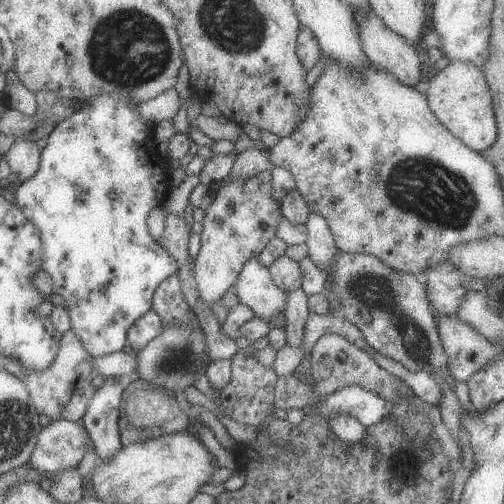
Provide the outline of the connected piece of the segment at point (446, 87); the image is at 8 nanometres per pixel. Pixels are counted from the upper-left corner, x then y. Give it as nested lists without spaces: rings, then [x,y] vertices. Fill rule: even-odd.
[[[451,62],[422,87],[422,92],[438,122],[468,148],[480,153],[496,142],[498,129],[492,93],[481,68],[469,62]]]

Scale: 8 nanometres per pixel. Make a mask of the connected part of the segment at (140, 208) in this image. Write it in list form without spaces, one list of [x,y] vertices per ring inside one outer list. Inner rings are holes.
[[[110,92],[94,96],[83,103],[80,112],[76,112],[74,116],[70,116],[68,120],[64,120],[62,124],[59,124],[54,129],[54,132],[48,137],[49,143],[42,153],[42,170],[32,180],[20,185],[15,194],[17,202],[24,209],[24,212],[27,213],[28,218],[43,233],[44,244],[47,245],[44,248],[44,269],[54,276],[56,282],[56,290],[54,292],[65,298],[70,317],[72,318],[72,328],[82,338],[93,358],[108,356],[108,354],[128,348],[128,338],[126,337],[128,328],[152,308],[153,294],[158,288],[158,284],[164,278],[177,274],[179,271],[176,260],[152,238],[148,226],[150,211],[154,207],[161,206],[166,200],[172,185],[169,179],[171,171],[169,163],[157,152],[156,140],[154,139],[156,129],[156,124],[144,120],[143,114],[139,112],[138,105],[134,104],[130,98]]]

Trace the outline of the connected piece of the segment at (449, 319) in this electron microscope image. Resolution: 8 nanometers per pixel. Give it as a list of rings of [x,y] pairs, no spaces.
[[[456,315],[438,316],[438,330],[444,352],[448,356],[448,364],[445,371],[448,376],[456,381],[466,381],[472,374],[478,372],[480,368],[486,368],[494,356],[498,356],[498,346],[493,342],[488,342],[486,338],[480,336],[474,328],[464,324]]]

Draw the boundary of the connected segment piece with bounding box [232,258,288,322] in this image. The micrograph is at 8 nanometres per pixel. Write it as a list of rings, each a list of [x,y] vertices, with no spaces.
[[[257,258],[244,264],[238,280],[232,286],[240,303],[249,306],[254,314],[269,322],[273,317],[284,316],[288,293],[276,286],[269,268]]]

